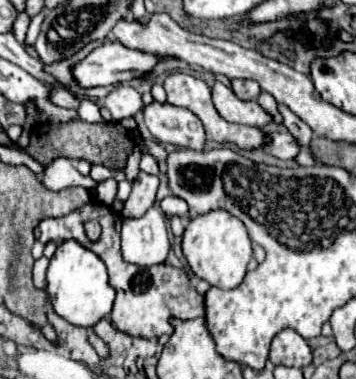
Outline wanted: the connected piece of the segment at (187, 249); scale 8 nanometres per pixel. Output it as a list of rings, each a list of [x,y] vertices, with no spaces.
[[[218,209],[196,215],[188,221],[182,235],[182,253],[196,277],[220,289],[234,289],[242,283],[246,275],[246,265],[252,259],[252,245],[244,223],[230,213]]]

